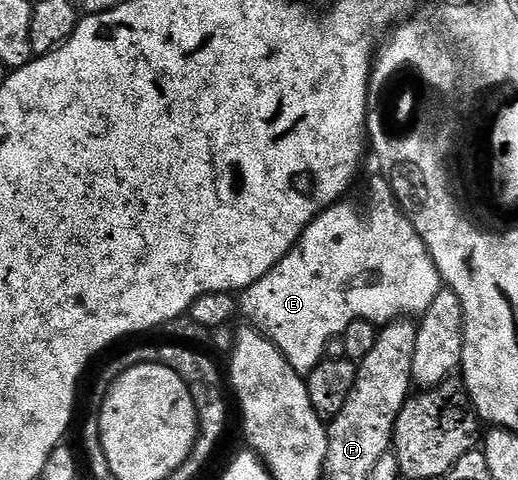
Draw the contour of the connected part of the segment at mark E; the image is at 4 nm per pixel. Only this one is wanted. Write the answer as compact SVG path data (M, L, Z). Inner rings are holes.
M376 174L371 180L371 194L367 198L367 208L363 208L358 212L353 205L348 202L340 202L334 204L332 208L327 208L320 216L315 217L313 223L303 231L301 238L293 246L293 250L289 250L287 257L281 261L273 270L269 270L269 274L265 274L265 278L261 278L257 282L253 282L253 286L249 286L241 293L241 312L248 316L250 323L254 325L259 332L271 340L273 346L277 348L288 360L289 365L293 366L293 370L306 374L315 369L320 360L324 359L327 343L330 340L342 337L346 328L353 322L358 320L367 320L376 326L384 326L391 321L402 321L404 318L419 318L424 312L429 310L429 306L433 306L433 298L437 298L437 294L444 287L442 278L439 277L437 266L433 262L433 258L429 254L427 244L421 238L421 234L413 227L410 220L405 218L402 208L395 203L395 195L389 186L387 177L382 174Z

